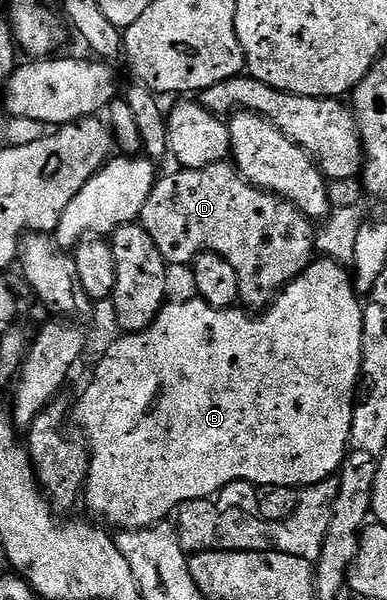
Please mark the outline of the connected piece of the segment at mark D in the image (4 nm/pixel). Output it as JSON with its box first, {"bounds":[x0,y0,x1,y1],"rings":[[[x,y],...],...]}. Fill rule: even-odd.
{"bounds":[141,161,317,307],"rings":[[[227,161],[200,169],[180,168],[178,172],[172,177],[160,176],[156,180],[141,214],[143,228],[149,231],[153,243],[157,243],[157,251],[161,251],[163,258],[172,266],[190,266],[200,253],[221,255],[233,263],[233,271],[237,271],[242,300],[247,300],[248,306],[258,307],[270,306],[288,283],[298,279],[311,266],[316,256],[317,229],[312,218],[305,216],[293,202],[250,185],[234,164]]]}

